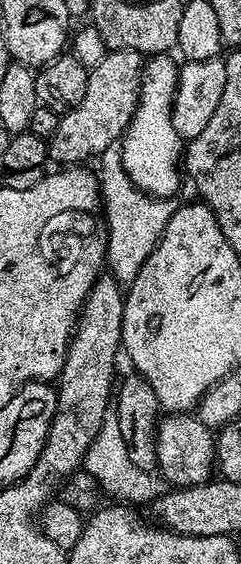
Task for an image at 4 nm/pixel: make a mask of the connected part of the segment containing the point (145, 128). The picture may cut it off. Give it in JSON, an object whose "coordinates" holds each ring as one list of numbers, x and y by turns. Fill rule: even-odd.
{"coordinates":[[166,53,151,55,144,60,137,108,119,143,127,177,131,177,140,191,154,195,157,199,176,196,176,191,181,187,181,179,183,183,183,141,179,133,175,133,173,124,173,98,177,88,179,63,173,57]]}

